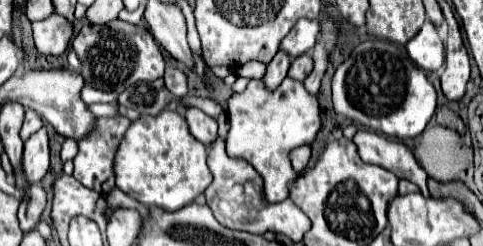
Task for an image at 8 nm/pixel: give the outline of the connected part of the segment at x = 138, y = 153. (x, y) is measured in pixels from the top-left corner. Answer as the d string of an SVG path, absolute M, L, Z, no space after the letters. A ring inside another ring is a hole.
M161 111L155 117L141 115L131 123L117 151L117 187L147 207L155 205L165 211L177 211L193 203L211 185L213 179L205 161L207 147L189 133L185 119L177 111Z

